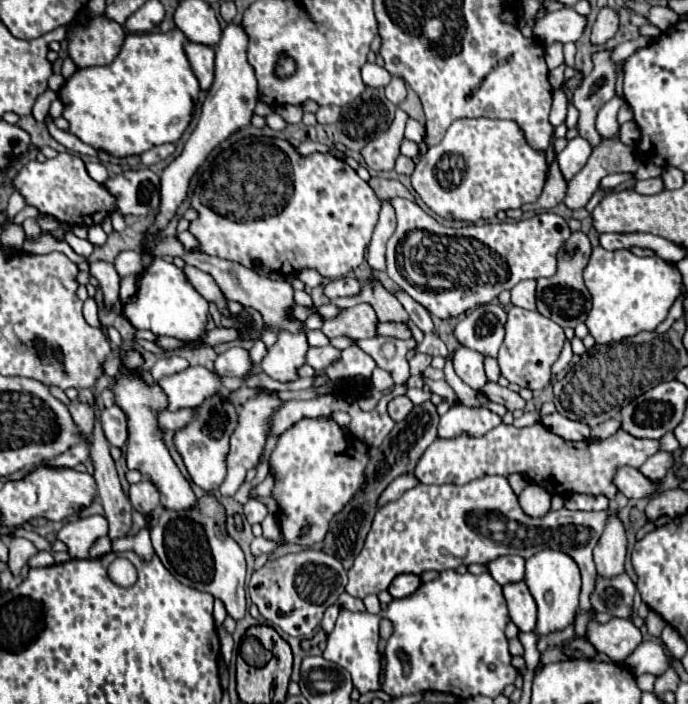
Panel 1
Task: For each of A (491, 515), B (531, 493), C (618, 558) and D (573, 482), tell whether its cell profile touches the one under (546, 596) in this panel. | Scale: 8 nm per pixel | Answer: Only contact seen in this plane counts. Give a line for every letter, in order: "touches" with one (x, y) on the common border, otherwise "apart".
A: touches (574, 562)
B: apart
C: apart
D: apart

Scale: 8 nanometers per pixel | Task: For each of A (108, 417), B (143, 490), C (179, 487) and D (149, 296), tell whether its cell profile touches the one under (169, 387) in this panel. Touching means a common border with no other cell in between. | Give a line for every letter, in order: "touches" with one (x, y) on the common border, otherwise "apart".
A: apart
B: apart
C: touches (165, 393)
D: apart

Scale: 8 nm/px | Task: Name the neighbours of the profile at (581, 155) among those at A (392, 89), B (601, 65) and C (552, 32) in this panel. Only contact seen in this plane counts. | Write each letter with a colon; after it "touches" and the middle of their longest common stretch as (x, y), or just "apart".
A: apart
B: touches (587, 140)
C: apart

